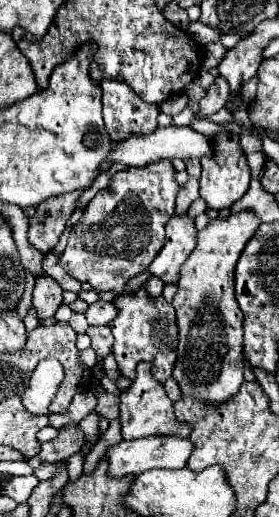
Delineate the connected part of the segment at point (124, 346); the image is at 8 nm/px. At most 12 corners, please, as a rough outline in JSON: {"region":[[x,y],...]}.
{"region":[[145,289],[115,299],[113,355],[133,381],[139,361],[157,381],[177,357],[173,305]]}

